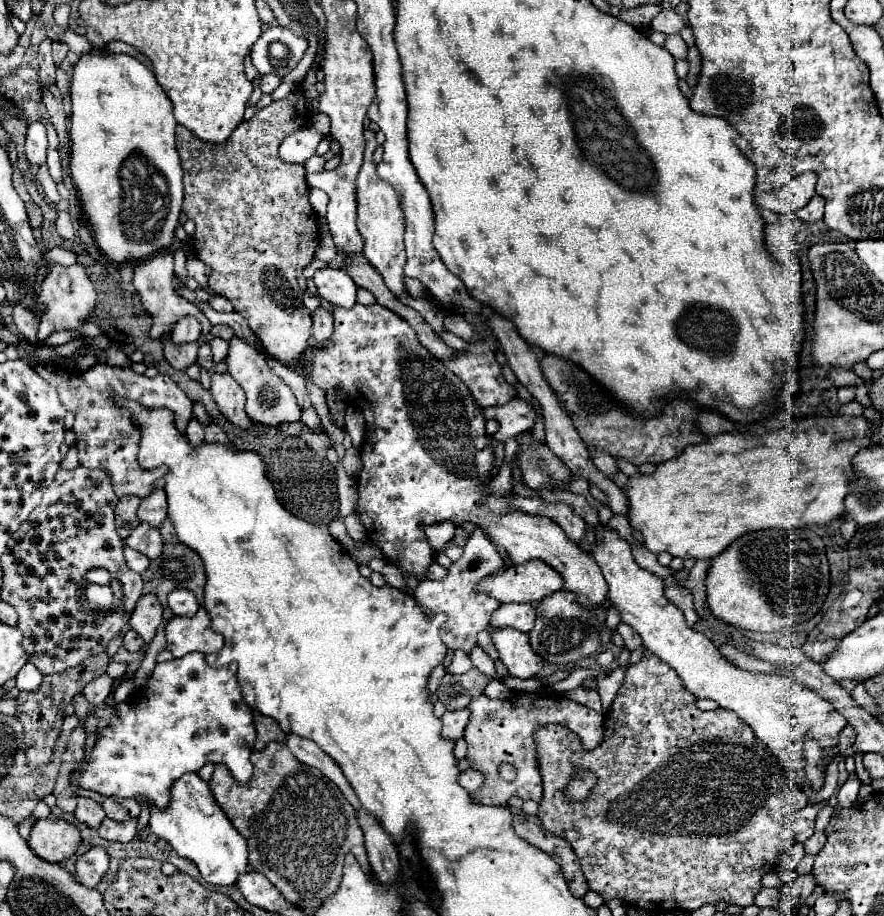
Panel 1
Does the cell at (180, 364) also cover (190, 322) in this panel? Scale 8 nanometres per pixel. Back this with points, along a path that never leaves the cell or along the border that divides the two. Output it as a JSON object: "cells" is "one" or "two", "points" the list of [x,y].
{"cells":"two","points":[[170,334],[171,341],[173,343],[176,343],[177,345],[184,345],[200,341]]}

